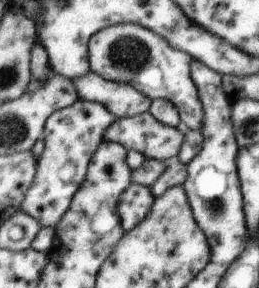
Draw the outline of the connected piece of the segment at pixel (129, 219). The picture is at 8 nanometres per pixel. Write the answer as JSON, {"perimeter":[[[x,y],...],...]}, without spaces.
{"perimeter":[[[133,185],[125,189],[117,201],[117,213],[121,217],[121,229],[133,231],[149,213],[151,205],[155,201],[155,195],[149,187],[143,185]]]}

